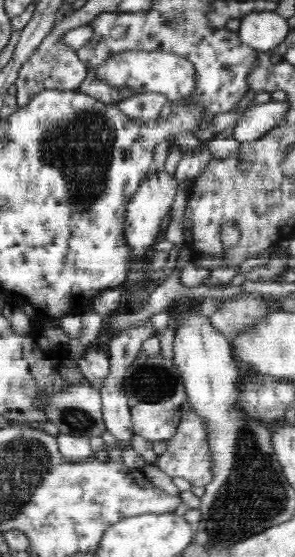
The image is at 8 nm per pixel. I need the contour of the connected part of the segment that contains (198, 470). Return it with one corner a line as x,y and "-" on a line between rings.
186,402
182,408
182,416
178,423
176,434
166,441
167,447
165,454
158,456
154,463
158,468
166,472
170,478
185,478
193,486
208,486
212,482
213,455
210,451
210,439
208,439
208,427
202,421
202,417
194,411
192,406

